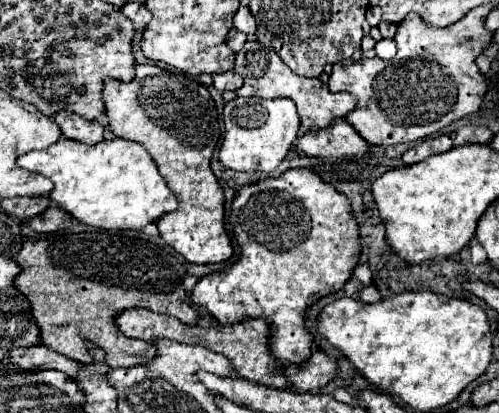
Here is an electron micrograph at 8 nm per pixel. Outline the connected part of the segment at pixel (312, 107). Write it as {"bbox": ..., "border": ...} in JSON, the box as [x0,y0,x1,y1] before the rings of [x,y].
{"bbox":[235,42,357,128],"border":[[[245,42],[241,52],[235,60],[235,72],[241,74],[245,84],[237,90],[237,96],[259,96],[259,98],[291,98],[297,104],[297,110],[301,114],[303,128],[327,128],[337,118],[345,118],[351,110],[355,110],[357,100],[355,96],[341,92],[333,94],[329,92],[327,84],[319,78],[303,78],[297,76],[279,56],[273,48],[263,46],[261,42]]]}

